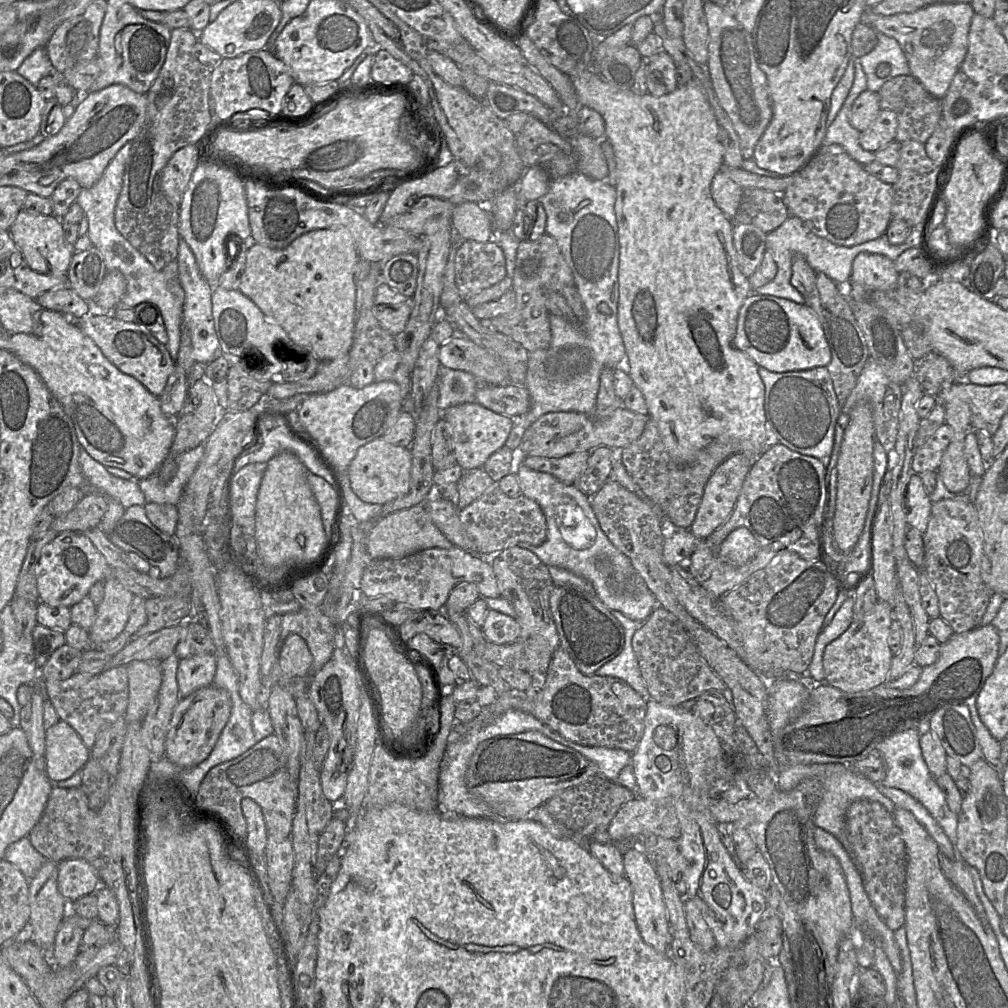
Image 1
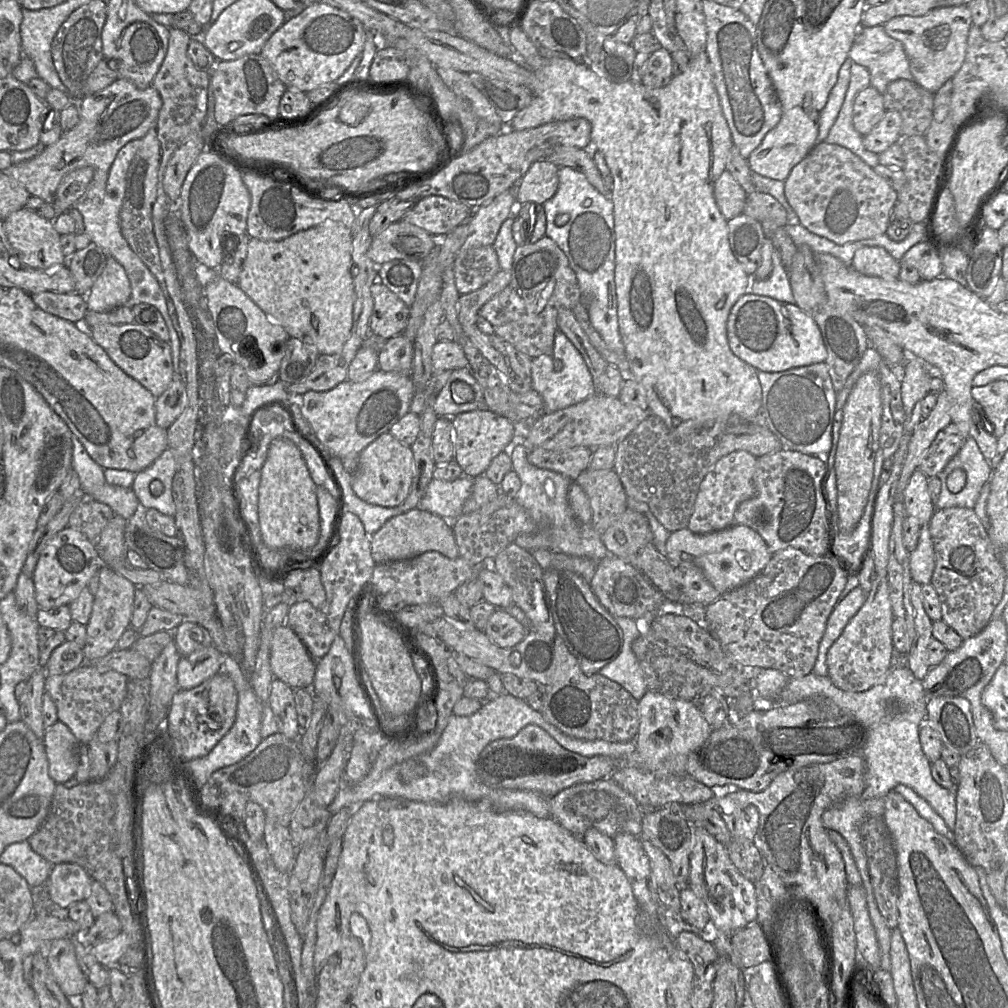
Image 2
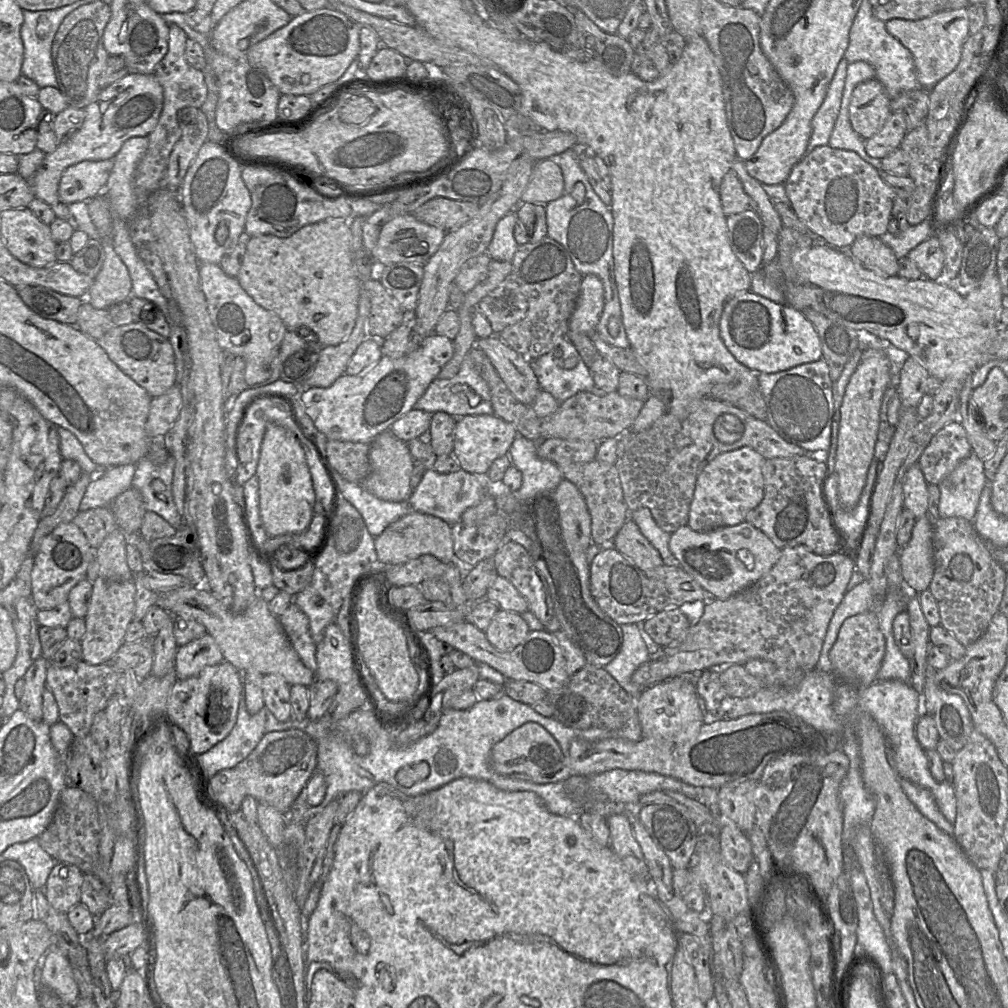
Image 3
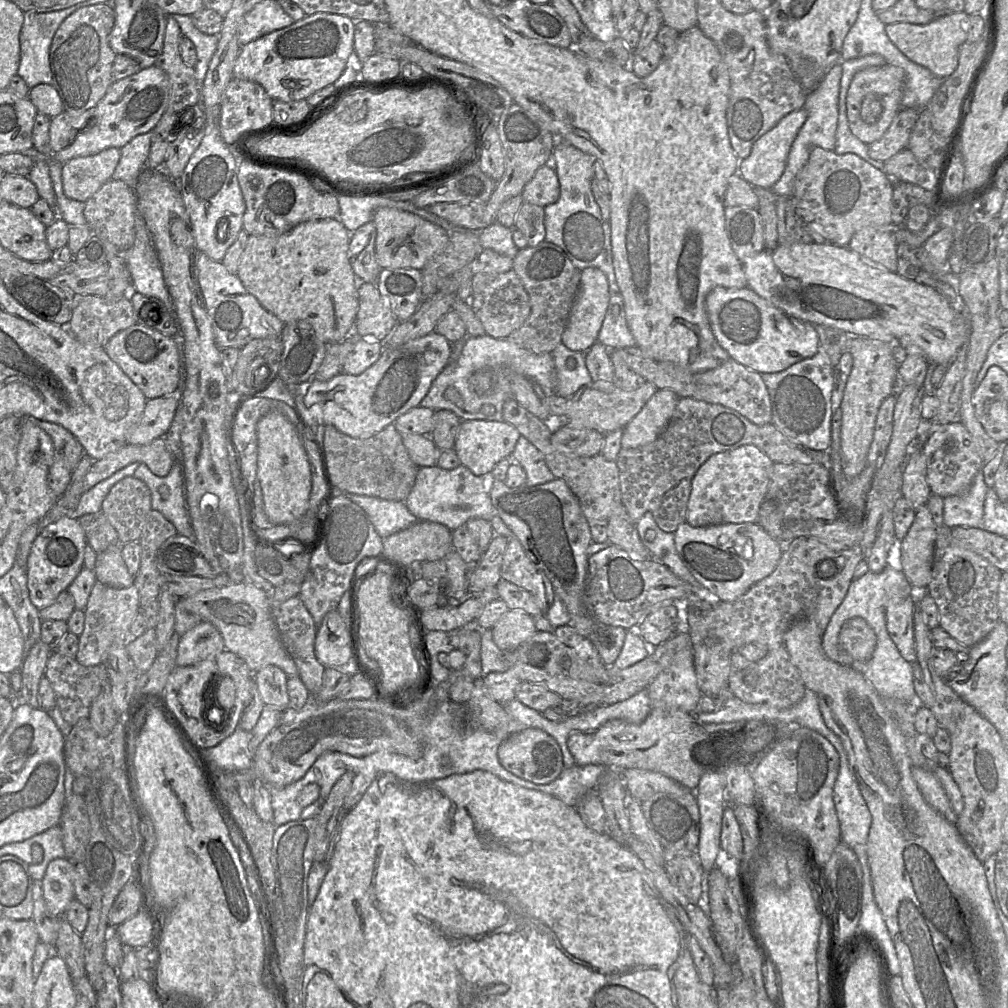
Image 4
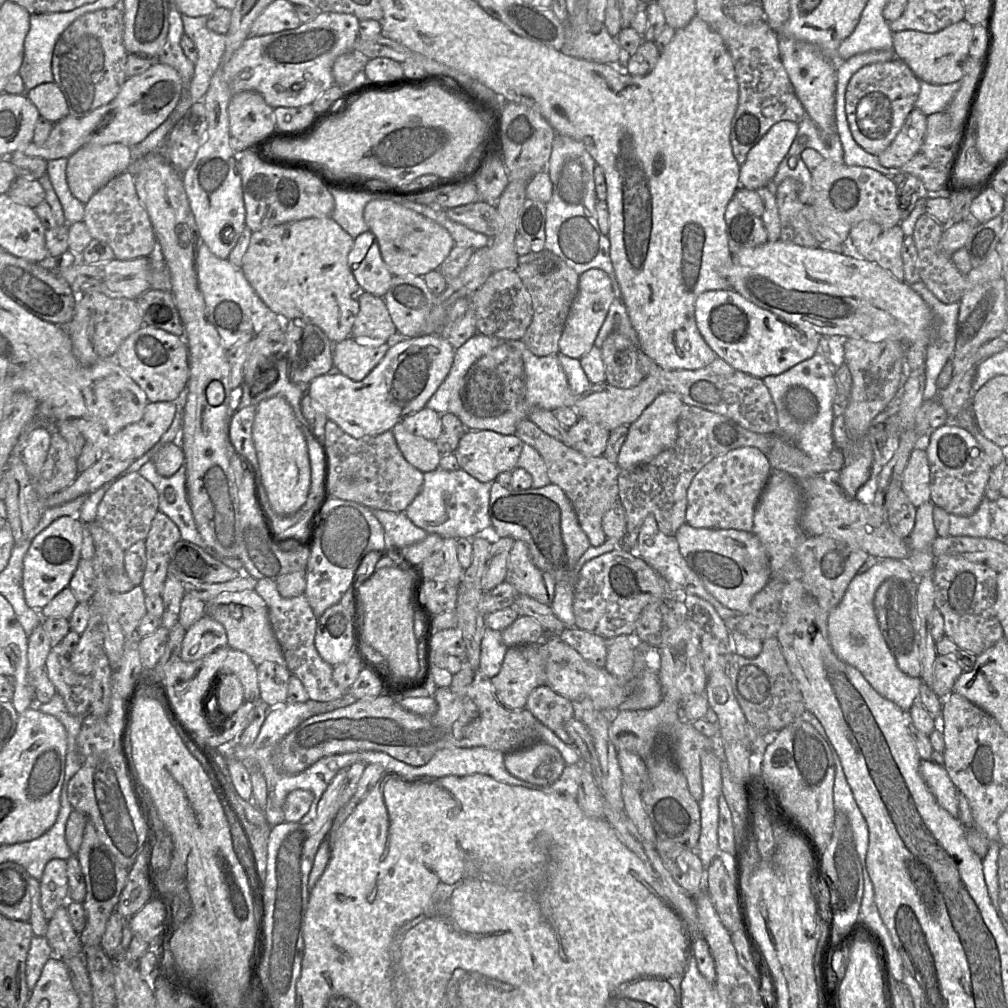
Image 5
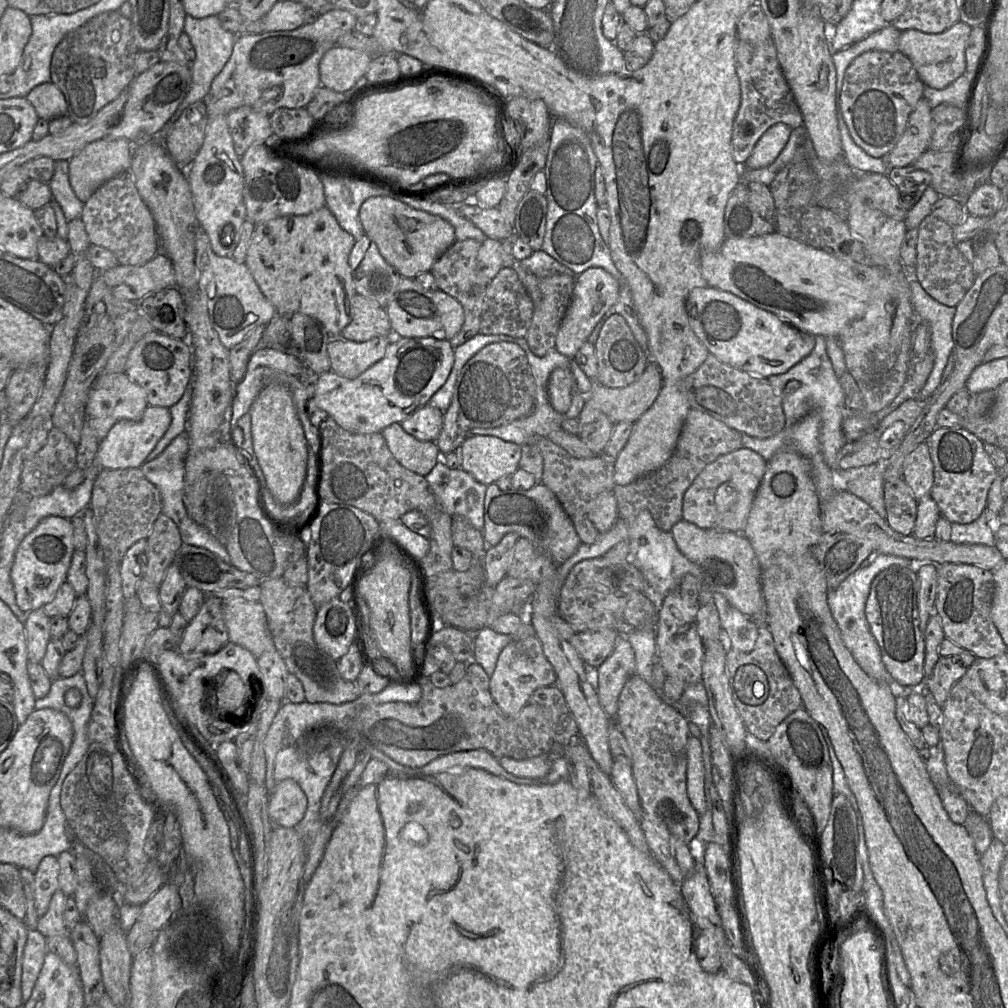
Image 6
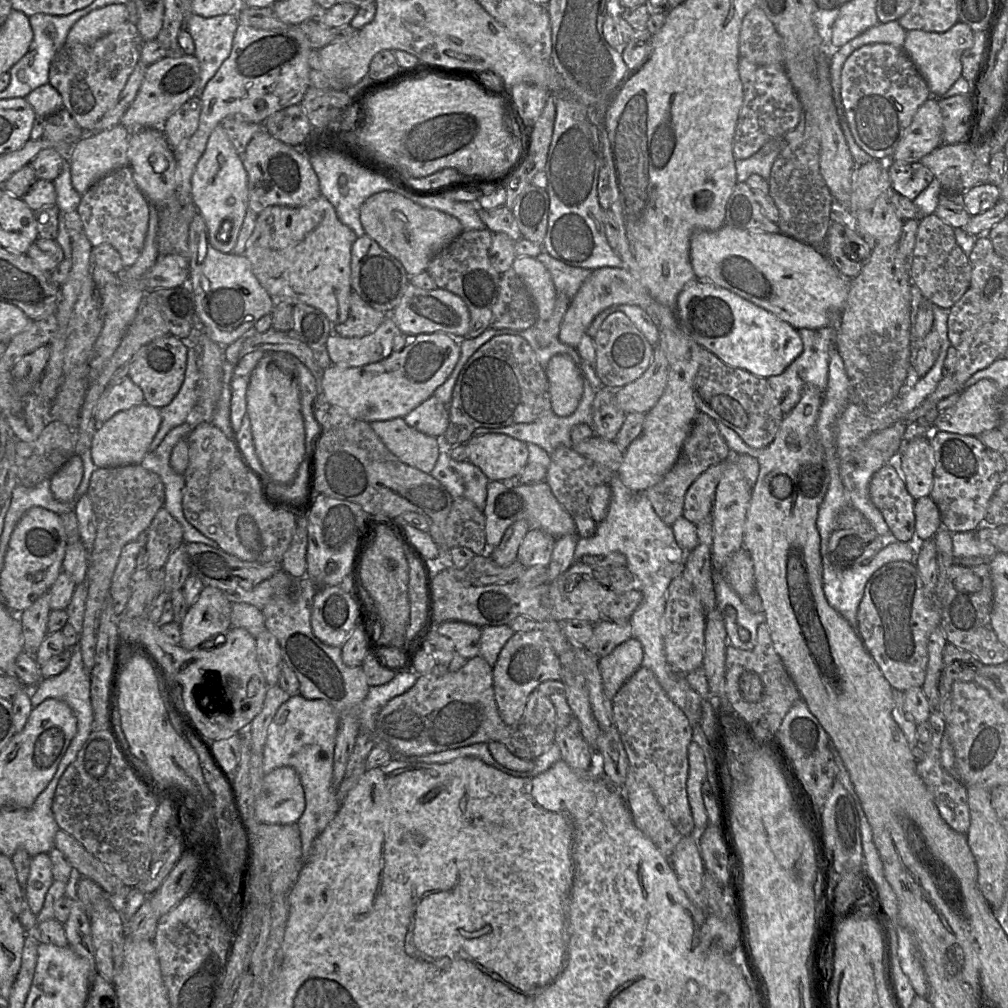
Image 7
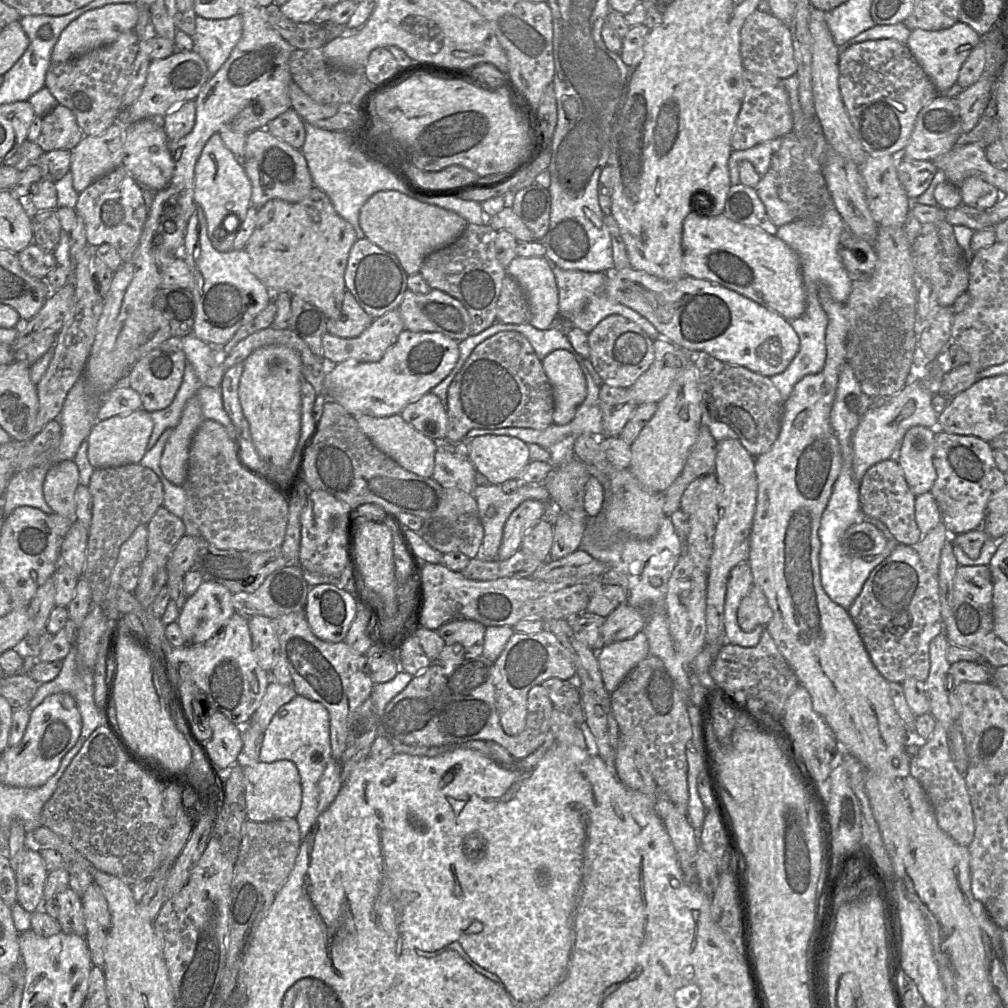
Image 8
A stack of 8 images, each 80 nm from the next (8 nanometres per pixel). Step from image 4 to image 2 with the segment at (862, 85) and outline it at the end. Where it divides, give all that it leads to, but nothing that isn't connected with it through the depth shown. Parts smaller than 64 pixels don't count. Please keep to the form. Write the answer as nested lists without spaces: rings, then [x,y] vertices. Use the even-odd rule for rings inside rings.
[[[870,85],[859,92],[854,100],[853,126],[865,136],[882,120],[885,112],[883,95]]]

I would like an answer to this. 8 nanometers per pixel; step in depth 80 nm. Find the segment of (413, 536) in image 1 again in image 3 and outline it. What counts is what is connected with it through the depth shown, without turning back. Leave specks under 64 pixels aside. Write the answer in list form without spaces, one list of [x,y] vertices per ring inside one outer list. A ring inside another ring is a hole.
[[[412,510],[375,537],[374,545],[380,567],[403,564],[425,554],[444,563],[456,562],[451,529],[452,526],[441,518]]]

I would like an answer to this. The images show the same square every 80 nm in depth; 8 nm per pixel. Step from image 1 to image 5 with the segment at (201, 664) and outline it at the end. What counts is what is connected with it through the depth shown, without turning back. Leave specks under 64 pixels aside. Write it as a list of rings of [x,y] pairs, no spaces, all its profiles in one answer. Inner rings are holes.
[[[204,614],[186,630],[180,658],[185,662],[193,662],[225,646],[227,634],[223,625]]]

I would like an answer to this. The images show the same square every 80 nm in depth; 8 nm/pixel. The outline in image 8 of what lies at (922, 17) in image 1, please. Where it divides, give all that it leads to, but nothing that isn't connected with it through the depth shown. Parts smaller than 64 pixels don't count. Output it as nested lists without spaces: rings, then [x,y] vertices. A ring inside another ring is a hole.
[[[958,21],[952,27],[944,30],[912,30],[906,45],[930,77],[938,93],[945,95],[950,87],[957,83],[963,63],[980,41],[981,36],[973,28]]]

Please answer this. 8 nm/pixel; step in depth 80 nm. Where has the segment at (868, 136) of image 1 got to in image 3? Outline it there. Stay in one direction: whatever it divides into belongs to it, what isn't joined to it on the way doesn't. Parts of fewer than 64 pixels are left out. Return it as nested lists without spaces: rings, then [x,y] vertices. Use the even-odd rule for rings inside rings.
[[[892,112],[883,128],[873,137],[865,140],[866,153],[880,160],[885,158],[900,148],[907,132],[904,115]]]

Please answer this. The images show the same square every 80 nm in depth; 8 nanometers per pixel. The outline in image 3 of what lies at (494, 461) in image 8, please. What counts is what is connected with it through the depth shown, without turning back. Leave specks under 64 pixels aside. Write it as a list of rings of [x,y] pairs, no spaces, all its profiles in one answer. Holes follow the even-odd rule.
[[[495,414],[466,415],[456,421],[453,455],[462,470],[483,478],[496,459],[508,454],[518,435],[511,423]]]

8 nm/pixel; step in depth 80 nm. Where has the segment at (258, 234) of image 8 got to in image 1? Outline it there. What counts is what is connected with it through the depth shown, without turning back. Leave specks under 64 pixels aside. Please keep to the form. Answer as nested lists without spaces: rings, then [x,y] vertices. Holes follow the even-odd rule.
[[[346,227],[316,229],[297,237],[287,247],[273,249],[249,241],[240,291],[250,298],[272,322],[281,326],[295,348],[310,351],[320,361],[345,357],[353,344],[355,328],[355,265],[359,255]]]

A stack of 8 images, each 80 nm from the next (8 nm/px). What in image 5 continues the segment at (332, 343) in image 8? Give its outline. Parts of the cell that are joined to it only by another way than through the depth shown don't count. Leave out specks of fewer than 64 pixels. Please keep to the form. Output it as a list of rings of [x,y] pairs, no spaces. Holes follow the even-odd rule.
[[[352,338],[334,343],[332,361],[335,371],[353,381],[360,381],[383,359],[388,344],[377,345],[367,338]]]

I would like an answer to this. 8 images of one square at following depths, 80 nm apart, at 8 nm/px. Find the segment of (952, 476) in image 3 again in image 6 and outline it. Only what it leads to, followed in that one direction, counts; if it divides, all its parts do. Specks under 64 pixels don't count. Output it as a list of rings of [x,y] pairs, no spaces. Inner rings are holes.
[[[986,508],[975,521],[969,524],[951,524],[951,539],[956,544],[981,544],[994,546],[994,526],[996,517]]]

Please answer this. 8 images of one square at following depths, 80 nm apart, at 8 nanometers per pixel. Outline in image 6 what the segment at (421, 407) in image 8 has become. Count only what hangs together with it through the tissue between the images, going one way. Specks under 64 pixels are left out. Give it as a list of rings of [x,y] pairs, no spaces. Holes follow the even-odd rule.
[[[427,404],[404,420],[401,426],[420,441],[436,441],[443,426],[443,414],[443,411]]]

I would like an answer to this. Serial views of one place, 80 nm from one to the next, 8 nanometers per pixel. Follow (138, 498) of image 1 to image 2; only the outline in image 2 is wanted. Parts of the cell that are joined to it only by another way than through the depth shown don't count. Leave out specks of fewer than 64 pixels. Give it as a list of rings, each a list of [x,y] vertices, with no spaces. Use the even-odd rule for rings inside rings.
[[[73,434],[72,444],[72,469],[78,475],[82,491],[110,506],[115,515],[126,520],[130,518],[140,505],[133,489],[109,484],[104,476],[104,468],[90,457]]]

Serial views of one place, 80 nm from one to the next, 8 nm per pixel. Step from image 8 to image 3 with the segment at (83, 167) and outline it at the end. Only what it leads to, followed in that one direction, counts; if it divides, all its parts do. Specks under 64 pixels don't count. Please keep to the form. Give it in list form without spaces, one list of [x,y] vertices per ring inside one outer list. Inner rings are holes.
[[[111,158],[82,161],[67,167],[58,184],[59,200],[66,205],[91,200],[105,189],[113,165],[114,158]]]

